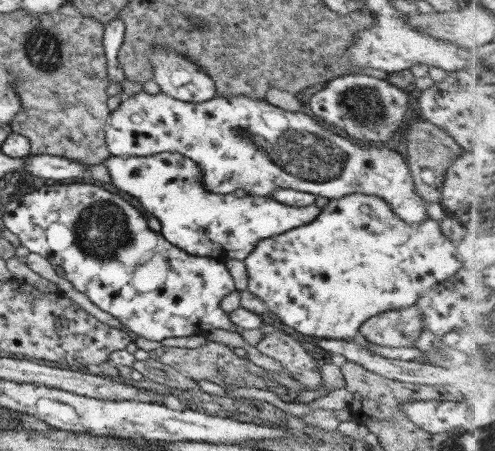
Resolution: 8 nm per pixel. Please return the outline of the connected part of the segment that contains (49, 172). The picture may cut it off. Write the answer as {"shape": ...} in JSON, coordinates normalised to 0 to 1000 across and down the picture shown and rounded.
{"shape":[[[55,341],[48,346],[48,370],[53,379],[71,392],[97,399],[135,399],[170,395],[180,388],[174,370],[180,361],[164,361],[145,353],[105,346],[99,341]]]}

